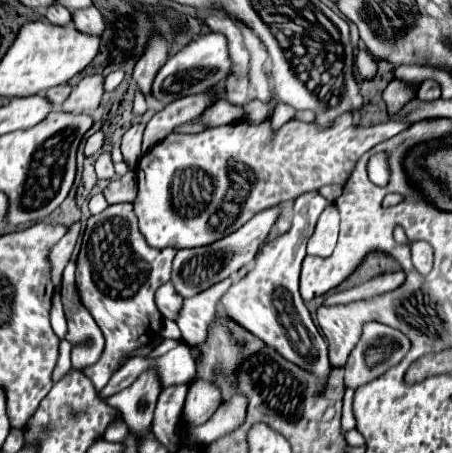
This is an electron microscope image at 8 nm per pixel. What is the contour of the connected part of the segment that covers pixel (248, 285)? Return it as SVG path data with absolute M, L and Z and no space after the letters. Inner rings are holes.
M317 190L306 192L294 200L294 218L290 230L262 246L254 258L250 272L232 284L230 290L222 296L222 312L218 316L220 320L238 322L238 326L250 330L250 334L260 338L266 346L278 350L296 366L314 372L320 378L320 384L332 370L328 362L328 346L314 326L310 312L298 292L298 278L300 264L306 256L306 242L312 236L316 220L326 204L326 198L322 198Z

